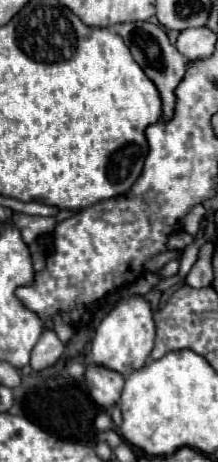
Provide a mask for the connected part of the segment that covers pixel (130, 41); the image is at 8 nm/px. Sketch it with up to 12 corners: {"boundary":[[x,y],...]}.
{"boundary":[[116,23],[134,61],[156,85],[170,121],[184,55],[162,25]]}

